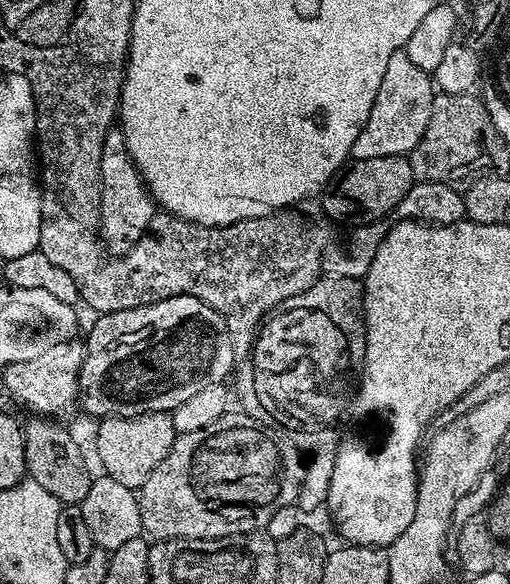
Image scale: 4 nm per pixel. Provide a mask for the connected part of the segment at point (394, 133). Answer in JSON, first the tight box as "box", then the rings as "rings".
{"box":[351,49,435,162],"rings":[[[405,49],[392,52],[384,68],[384,80],[380,80],[380,92],[376,92],[372,112],[368,112],[368,120],[364,128],[360,128],[360,136],[356,136],[356,144],[352,144],[351,155],[367,162],[375,156],[410,155],[416,144],[420,144],[424,128],[428,128],[435,93],[431,75],[412,64]]]}

